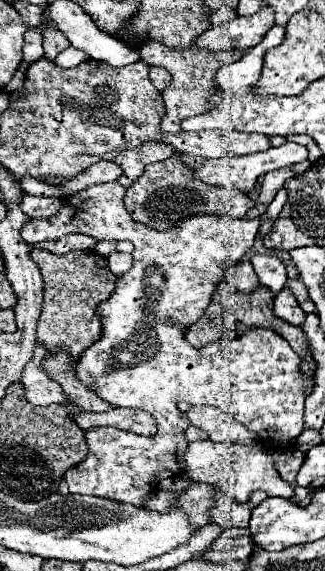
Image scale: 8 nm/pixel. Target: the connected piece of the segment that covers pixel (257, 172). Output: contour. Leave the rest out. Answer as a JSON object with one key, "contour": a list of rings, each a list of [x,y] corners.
{"contour":[[[283,143],[281,147],[269,147],[267,151],[263,153],[251,153],[251,155],[241,155],[241,157],[221,157],[221,159],[205,159],[201,165],[193,167],[193,173],[197,179],[201,179],[203,183],[209,183],[209,185],[219,185],[219,187],[225,187],[225,189],[239,189],[243,193],[249,193],[257,187],[257,181],[261,175],[273,171],[273,169],[281,169],[281,167],[287,167],[287,165],[293,165],[295,173],[297,175],[303,175],[303,171],[309,169],[309,161],[305,161],[309,155],[307,147],[305,145],[299,145],[299,143]]]}

